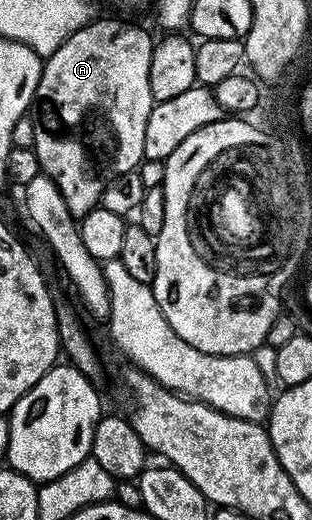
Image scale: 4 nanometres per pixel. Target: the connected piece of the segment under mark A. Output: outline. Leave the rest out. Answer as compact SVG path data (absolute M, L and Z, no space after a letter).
M119 18L92 20L70 34L43 63L43 71L35 89L33 117L35 120L34 151L40 171L57 184L65 204L76 220L84 218L103 201L105 188L117 176L136 169L144 161L145 124L153 105L149 88L151 63L150 38L139 26Z

